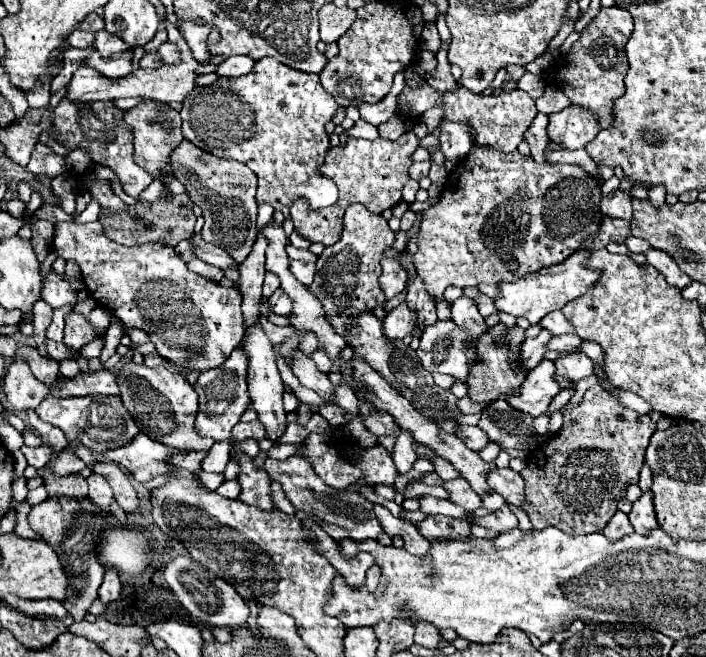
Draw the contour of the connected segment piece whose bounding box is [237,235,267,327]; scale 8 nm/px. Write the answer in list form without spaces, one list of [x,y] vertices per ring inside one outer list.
[[[259,235],[251,257],[247,257],[247,261],[243,265],[239,265],[239,281],[237,281],[237,289],[241,291],[243,297],[243,319],[245,319],[245,327],[255,325],[261,317],[259,311],[259,301],[261,301],[261,287],[263,287],[263,277],[265,277],[265,261],[263,261],[263,253],[267,249],[267,241],[263,241],[263,237]]]

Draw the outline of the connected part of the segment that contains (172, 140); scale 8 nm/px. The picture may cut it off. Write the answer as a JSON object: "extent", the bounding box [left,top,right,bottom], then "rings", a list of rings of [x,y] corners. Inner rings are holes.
{"extent":[125,101,183,179],"rings":[[[143,101],[141,105],[137,105],[135,109],[125,113],[125,121],[133,125],[133,135],[135,135],[133,159],[135,159],[135,163],[155,179],[163,179],[167,175],[173,175],[171,153],[183,141],[179,111],[165,107],[165,105],[157,105],[155,101]]]}

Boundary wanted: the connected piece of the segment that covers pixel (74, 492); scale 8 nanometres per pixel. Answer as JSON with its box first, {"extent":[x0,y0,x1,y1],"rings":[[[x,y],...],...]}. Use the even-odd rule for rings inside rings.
{"extent":[47,475,87,499],"rings":[[[71,475],[71,477],[47,477],[47,497],[73,497],[73,499],[81,499],[87,497],[87,479],[79,477],[79,475]]]}

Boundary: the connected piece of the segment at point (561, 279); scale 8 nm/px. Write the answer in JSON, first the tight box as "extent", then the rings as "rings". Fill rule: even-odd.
{"extent":[495,251,599,325],"rings":[[[575,251],[571,257],[567,257],[567,261],[559,263],[559,265],[551,265],[551,267],[539,269],[535,273],[527,273],[527,275],[523,275],[521,279],[517,279],[513,283],[501,281],[499,283],[501,293],[495,299],[497,311],[499,313],[509,313],[513,317],[525,317],[531,325],[535,325],[547,313],[563,309],[567,303],[579,299],[599,279],[599,273],[587,271],[583,267],[583,263],[587,261],[587,257],[589,257],[589,251],[579,251],[579,253]]]}

